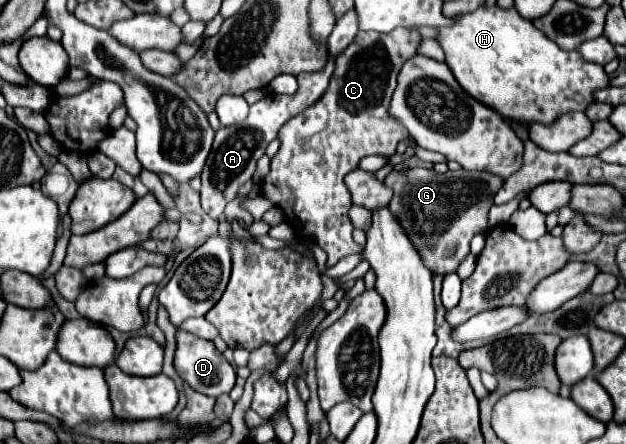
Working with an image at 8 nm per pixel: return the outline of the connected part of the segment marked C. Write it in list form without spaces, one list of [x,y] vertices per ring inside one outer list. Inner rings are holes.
[[[398,28],[390,34],[360,30],[352,44],[338,54],[326,94],[310,110],[294,116],[278,134],[282,144],[272,158],[260,194],[280,206],[290,224],[292,216],[296,218],[302,234],[308,232],[308,238],[328,254],[328,268],[346,254],[362,252],[352,240],[354,228],[348,218],[352,200],[344,176],[356,170],[364,156],[392,156],[396,144],[408,138],[406,128],[390,118],[388,106],[396,88],[396,76],[402,64],[418,54],[420,42],[418,28]]]

